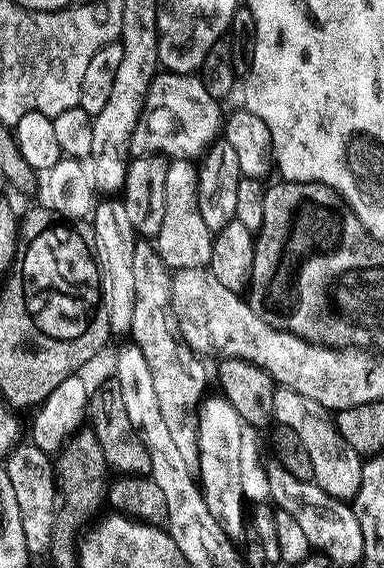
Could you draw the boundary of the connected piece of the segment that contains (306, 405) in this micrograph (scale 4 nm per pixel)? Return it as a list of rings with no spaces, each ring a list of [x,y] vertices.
[[[278,387],[273,419],[277,424],[291,426],[291,430],[295,430],[299,438],[303,438],[303,446],[307,446],[307,454],[311,454],[315,483],[336,500],[352,501],[361,489],[363,458],[341,437],[341,431],[337,429],[327,409],[311,402],[311,398],[305,398],[303,394],[295,394],[295,390]]]

